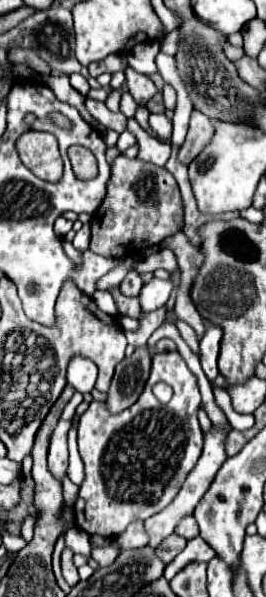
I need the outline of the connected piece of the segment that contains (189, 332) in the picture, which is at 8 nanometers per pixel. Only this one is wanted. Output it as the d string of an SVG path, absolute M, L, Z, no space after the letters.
M178 321L178 323L176 323L176 327L178 327L178 331L180 331L182 339L190 345L190 349L192 349L194 353L200 353L200 345L198 345L198 339L196 339L194 329L192 329L190 325L186 325L184 321Z

